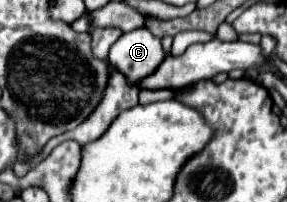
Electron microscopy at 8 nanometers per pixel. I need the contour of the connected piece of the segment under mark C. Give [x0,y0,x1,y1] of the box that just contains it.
[109,28,165,82]

